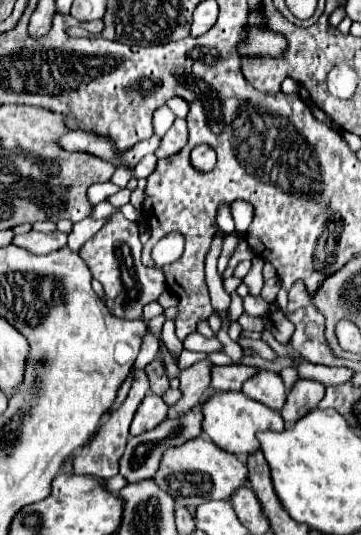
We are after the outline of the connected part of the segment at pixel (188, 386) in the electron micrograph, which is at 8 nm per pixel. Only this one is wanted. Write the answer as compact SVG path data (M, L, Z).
M196 361L192 367L182 369L180 373L180 391L182 391L182 399L170 407L168 417L174 415L182 415L184 411L188 411L190 407L194 407L196 403L202 403L211 395L217 392L212 387L212 361Z

